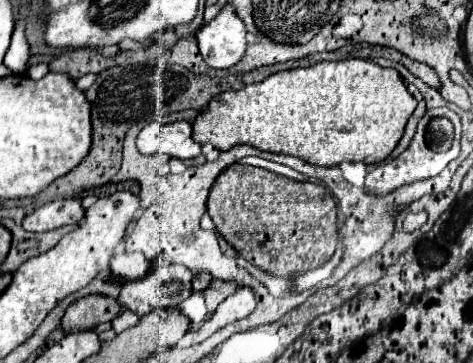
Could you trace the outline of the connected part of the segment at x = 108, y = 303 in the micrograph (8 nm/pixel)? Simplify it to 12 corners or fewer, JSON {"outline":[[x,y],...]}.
{"outline":[[86,295],[62,319],[66,333],[112,321],[124,307],[106,295]]}

